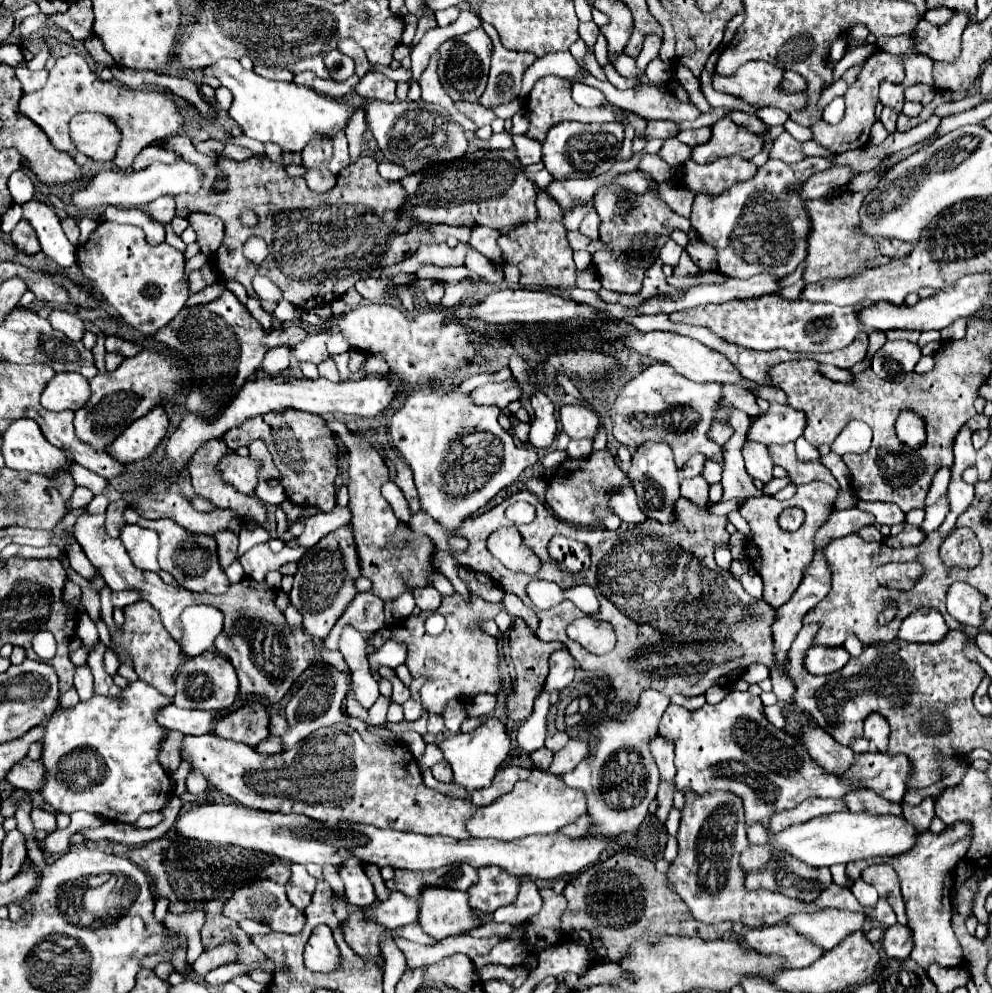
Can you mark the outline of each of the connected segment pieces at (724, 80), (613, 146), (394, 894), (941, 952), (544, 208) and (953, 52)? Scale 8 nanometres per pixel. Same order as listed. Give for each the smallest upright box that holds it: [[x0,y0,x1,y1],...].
[[712,61,806,113],[542,121,624,179],[364,891,420,929],[846,823,970,969],[500,191,576,287],[914,11,968,63]]

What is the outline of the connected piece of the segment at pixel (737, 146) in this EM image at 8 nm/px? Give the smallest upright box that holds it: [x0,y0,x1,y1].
[692,119,764,163]

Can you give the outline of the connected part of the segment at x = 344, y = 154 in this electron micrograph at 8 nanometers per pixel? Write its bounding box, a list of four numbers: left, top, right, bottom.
[328,131,350,175]

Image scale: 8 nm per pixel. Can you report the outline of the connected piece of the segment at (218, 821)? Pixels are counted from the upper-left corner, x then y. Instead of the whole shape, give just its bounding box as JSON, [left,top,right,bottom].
[174,803,614,879]

